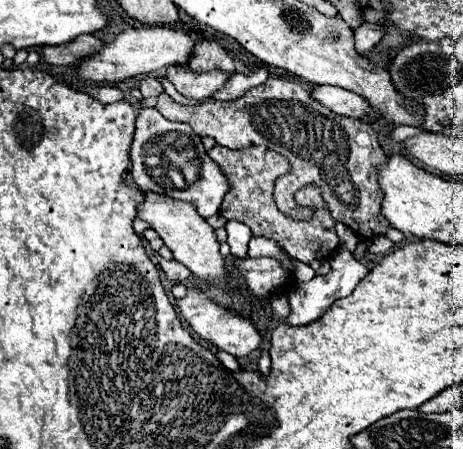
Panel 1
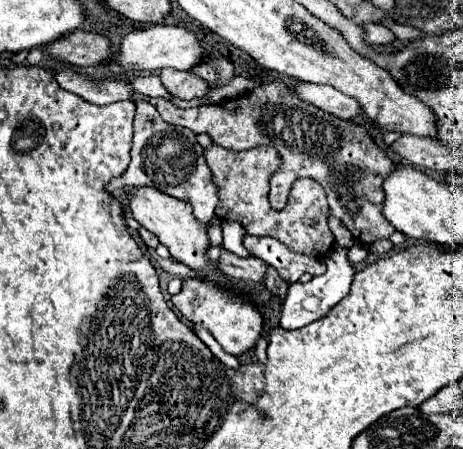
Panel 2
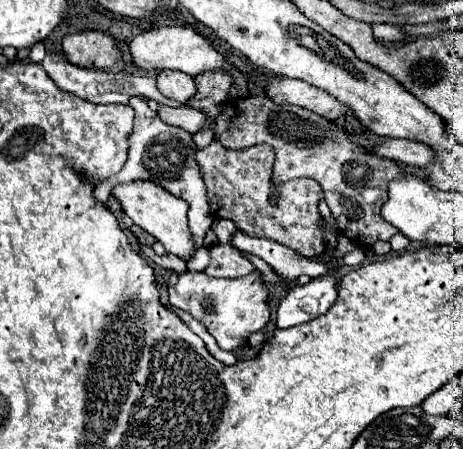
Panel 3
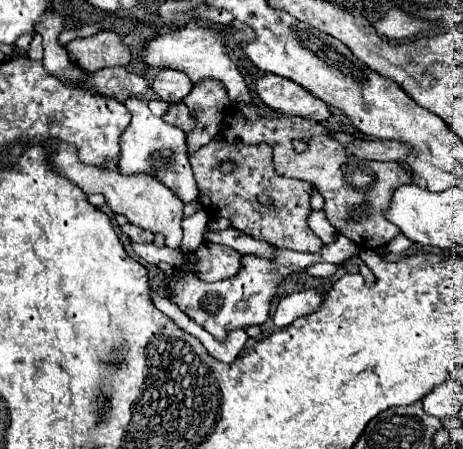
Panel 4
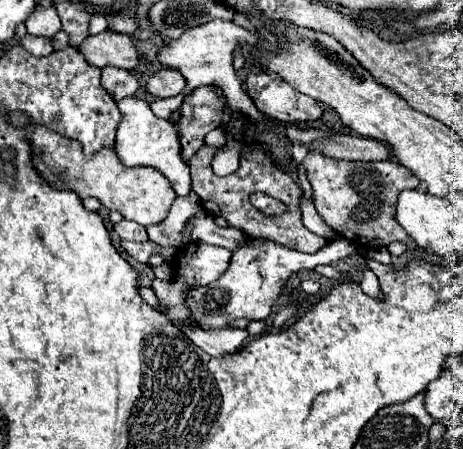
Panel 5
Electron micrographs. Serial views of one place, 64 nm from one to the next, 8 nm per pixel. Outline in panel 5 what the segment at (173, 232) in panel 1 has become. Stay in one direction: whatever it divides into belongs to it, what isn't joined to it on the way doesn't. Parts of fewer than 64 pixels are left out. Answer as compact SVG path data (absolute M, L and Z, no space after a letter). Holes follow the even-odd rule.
M8 112L8 124L12 124L14 128L24 128L28 132L32 146L32 164L52 188L76 192L80 198L98 198L100 204L104 204L108 210L118 210L124 218L134 220L142 226L158 224L168 214L176 192L156 168L128 168L120 162L114 148L102 148L94 156L86 156L80 142L42 128L30 122L30 118L20 112Z

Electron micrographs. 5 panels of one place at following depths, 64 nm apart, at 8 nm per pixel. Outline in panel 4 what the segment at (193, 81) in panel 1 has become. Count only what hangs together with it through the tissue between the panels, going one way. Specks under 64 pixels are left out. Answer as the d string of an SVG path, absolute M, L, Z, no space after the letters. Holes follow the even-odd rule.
M160 70L156 74L156 78L152 80L150 88L162 100L180 102L180 100L184 100L190 94L192 82L180 70Z

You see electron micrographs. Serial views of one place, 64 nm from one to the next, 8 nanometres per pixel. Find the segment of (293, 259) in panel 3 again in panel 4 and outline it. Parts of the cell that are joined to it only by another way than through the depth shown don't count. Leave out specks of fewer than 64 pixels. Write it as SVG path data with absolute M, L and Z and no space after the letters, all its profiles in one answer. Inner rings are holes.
M206 228L204 230L204 242L224 244L224 246L230 246L232 250L236 250L240 254L258 254L262 258L272 258L272 252L274 252L272 244L266 244L262 240L254 240L236 228L226 228L226 230ZM316 264L312 268L306 268L306 272L312 274L312 276L318 276L318 278L328 278L328 276L334 276L336 266L332 266L332 264Z

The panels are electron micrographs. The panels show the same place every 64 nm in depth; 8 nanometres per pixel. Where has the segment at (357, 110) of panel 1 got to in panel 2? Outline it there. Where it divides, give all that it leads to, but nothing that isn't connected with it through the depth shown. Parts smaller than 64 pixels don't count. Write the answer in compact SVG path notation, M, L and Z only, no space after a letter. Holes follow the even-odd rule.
M296 82L292 86L292 92L302 102L308 102L308 104L312 104L328 114L334 114L338 118L344 118L344 120L350 120L360 112L360 104L350 100L350 96L344 96L342 92L336 92L334 88L328 88L328 86Z

